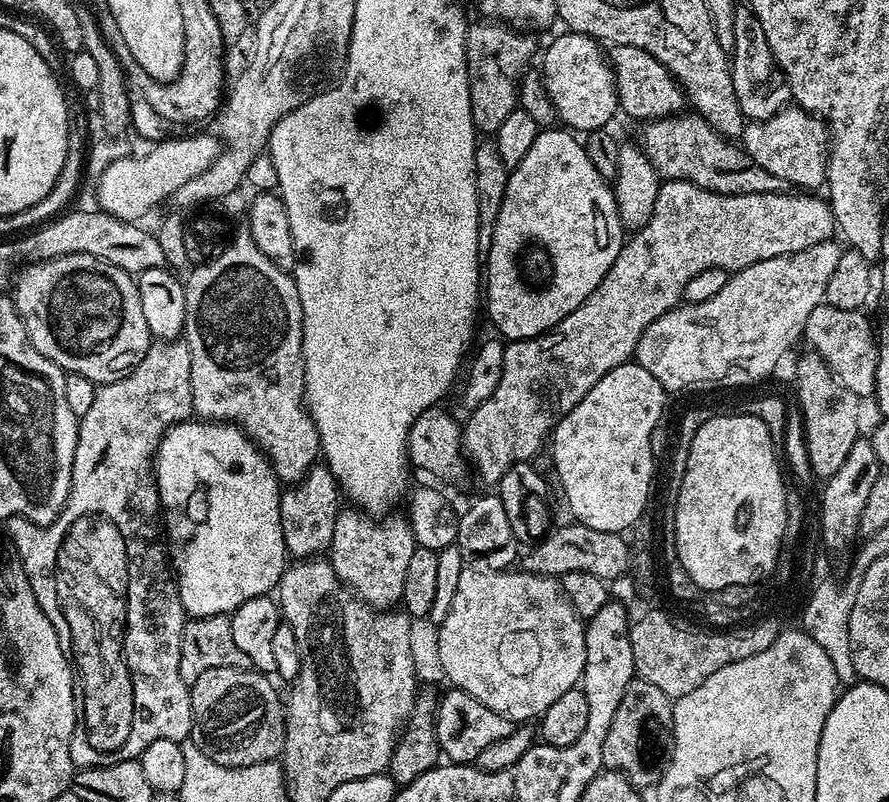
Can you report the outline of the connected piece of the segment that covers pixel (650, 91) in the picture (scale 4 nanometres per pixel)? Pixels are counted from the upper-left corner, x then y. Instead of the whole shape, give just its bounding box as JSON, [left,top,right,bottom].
[610,44,686,122]

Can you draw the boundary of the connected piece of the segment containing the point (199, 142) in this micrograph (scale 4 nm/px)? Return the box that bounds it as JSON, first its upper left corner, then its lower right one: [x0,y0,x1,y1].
[95,135,222,221]

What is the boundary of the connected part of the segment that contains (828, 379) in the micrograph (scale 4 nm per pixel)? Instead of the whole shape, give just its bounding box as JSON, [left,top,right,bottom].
[796,351,861,481]

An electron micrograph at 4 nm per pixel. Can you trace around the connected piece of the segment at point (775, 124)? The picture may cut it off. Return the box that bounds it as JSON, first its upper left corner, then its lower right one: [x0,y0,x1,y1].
[742,106,828,190]

